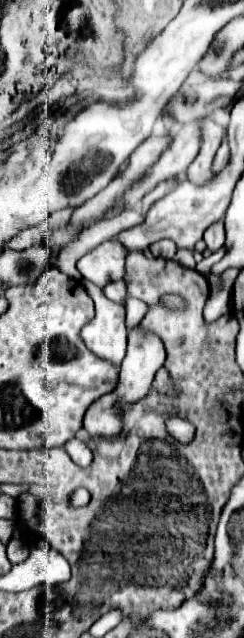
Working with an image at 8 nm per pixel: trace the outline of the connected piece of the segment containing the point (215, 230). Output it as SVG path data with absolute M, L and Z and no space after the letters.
M220 222L212 224L206 232L204 232L204 242L206 242L206 248L214 254L222 244L224 244L224 228Z

